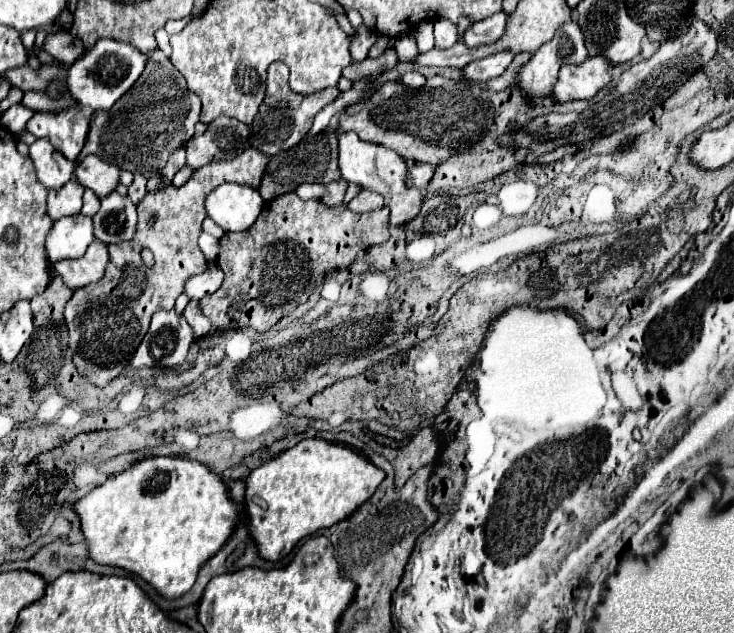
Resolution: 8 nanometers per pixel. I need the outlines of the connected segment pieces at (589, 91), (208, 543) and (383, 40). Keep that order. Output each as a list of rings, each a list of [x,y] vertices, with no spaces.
[[[594,56],[582,62],[580,66],[562,66],[556,82],[556,100],[572,102],[572,100],[590,100],[602,88],[612,84],[612,62],[604,56]]]
[[[154,456],[136,462],[80,498],[76,502],[76,512],[82,520],[82,532],[94,562],[118,566],[138,574],[164,598],[178,598],[194,586],[200,566],[228,542],[240,516],[240,510],[232,502],[222,478],[206,464],[180,456]]]
[[[380,34],[377,42],[370,48],[368,57],[377,58],[381,56],[386,50],[394,48],[395,41],[396,38],[394,37]]]

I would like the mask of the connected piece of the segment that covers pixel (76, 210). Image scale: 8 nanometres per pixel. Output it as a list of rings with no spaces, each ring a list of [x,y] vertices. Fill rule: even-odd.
[[[70,180],[58,190],[50,190],[48,192],[48,216],[52,220],[60,220],[64,216],[80,214],[82,196],[84,196],[84,188],[76,180]]]

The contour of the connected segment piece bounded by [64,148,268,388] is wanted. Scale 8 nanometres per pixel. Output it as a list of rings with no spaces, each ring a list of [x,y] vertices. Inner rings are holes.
[[[246,148],[242,154],[238,154],[232,160],[224,160],[224,162],[214,162],[214,164],[206,164],[202,168],[198,168],[192,178],[180,186],[168,186],[156,192],[148,192],[142,202],[138,204],[138,230],[136,230],[136,238],[132,242],[122,242],[116,246],[108,246],[110,250],[110,262],[106,266],[106,274],[94,282],[92,286],[84,286],[80,290],[74,292],[74,296],[70,298],[70,302],[66,304],[64,310],[64,324],[68,328],[68,348],[74,354],[74,366],[78,368],[80,376],[84,376],[90,384],[104,388],[108,382],[112,382],[126,364],[130,364],[132,354],[136,352],[136,346],[142,342],[144,334],[148,332],[150,326],[150,318],[156,310],[172,310],[176,298],[182,294],[184,290],[184,282],[194,276],[194,274],[202,274],[208,264],[204,260],[204,254],[198,248],[198,236],[202,234],[202,222],[206,218],[206,196],[220,184],[224,182],[236,182],[236,184],[244,184],[250,188],[260,188],[262,178],[266,174],[266,166],[268,166],[268,156],[256,148]],[[148,248],[150,252],[154,252],[154,266],[146,268],[142,264],[140,252]]]

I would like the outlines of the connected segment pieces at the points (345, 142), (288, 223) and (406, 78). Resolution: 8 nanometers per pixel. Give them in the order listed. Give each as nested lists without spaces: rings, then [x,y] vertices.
[[[338,132],[338,140],[342,178],[384,196],[384,204],[390,208],[390,226],[404,226],[420,216],[424,196],[406,184],[406,162],[394,150],[364,142],[354,132]]]
[[[296,194],[280,196],[264,204],[252,230],[240,234],[226,232],[220,238],[218,266],[224,272],[224,282],[218,292],[200,300],[200,310],[216,332],[252,328],[264,334],[292,310],[308,302],[318,278],[350,266],[358,252],[384,244],[388,238],[386,206],[354,214],[344,204],[324,206],[320,200],[300,200]]]
[[[412,70],[412,72],[408,72],[408,74],[402,76],[402,82],[404,82],[408,88],[420,88],[420,86],[424,86],[426,78],[424,78],[420,72]]]

